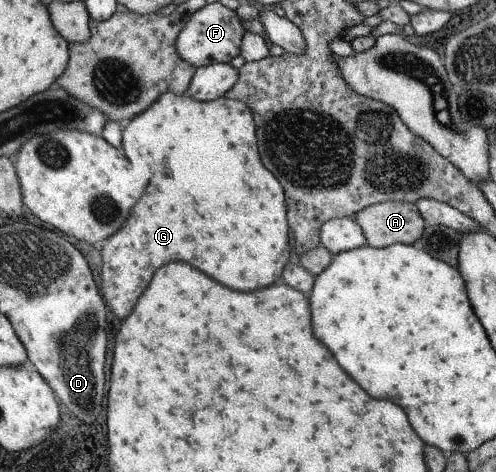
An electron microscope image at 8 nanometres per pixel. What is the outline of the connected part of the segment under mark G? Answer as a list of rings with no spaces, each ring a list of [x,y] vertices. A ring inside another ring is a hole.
[[[164,91],[156,99],[156,102],[152,103],[144,112],[122,125],[122,148],[124,148],[128,160],[132,160],[132,164],[136,164],[136,166],[144,166],[144,168],[148,166],[150,172],[152,172],[152,168],[158,166],[158,170],[162,170],[162,180],[166,182],[164,188],[168,188],[168,192],[162,192],[162,190],[154,190],[152,192],[152,188],[146,190],[146,194],[132,208],[130,218],[126,220],[126,224],[116,234],[107,238],[106,244],[101,250],[103,266],[102,282],[99,287],[105,303],[108,308],[112,308],[112,312],[116,317],[125,319],[132,312],[140,295],[146,290],[146,286],[150,284],[150,278],[154,276],[154,270],[158,270],[162,266],[162,262],[168,262],[168,260],[184,260],[184,262],[192,264],[194,268],[202,270],[204,274],[208,274],[210,278],[214,278],[216,282],[224,284],[224,286],[228,286],[232,290],[240,290],[240,292],[252,292],[256,288],[266,288],[266,286],[274,284],[280,278],[280,274],[284,270],[284,264],[290,260],[290,246],[288,246],[290,228],[288,228],[288,217],[286,216],[286,212],[288,212],[286,210],[286,198],[284,198],[284,190],[278,184],[278,180],[260,162],[252,118],[253,114],[248,105],[245,105],[242,101],[229,99],[226,96],[213,101],[202,102],[186,93],[177,95],[172,91]]]

